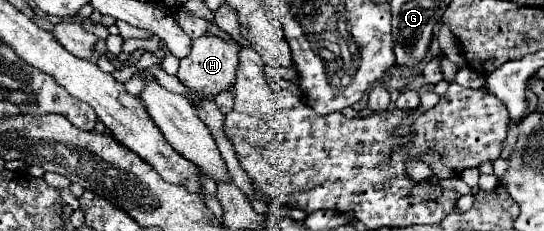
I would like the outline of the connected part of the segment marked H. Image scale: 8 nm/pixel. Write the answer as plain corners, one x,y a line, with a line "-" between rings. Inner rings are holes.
204,35
194,41
190,55
180,61
180,69
178,69
176,77
180,79
180,83
184,87
188,87
186,99
190,99
190,103
194,107
198,107
200,101
212,99
214,95
218,95
234,85
236,67
238,67
238,43
226,43
214,35

